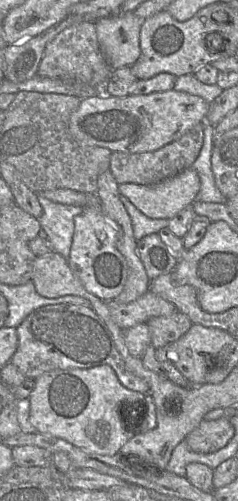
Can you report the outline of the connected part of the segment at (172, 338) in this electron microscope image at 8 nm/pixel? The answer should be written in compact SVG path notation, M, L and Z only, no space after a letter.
M180 311L168 316L153 317L147 325L151 334L151 344L159 349L177 341L193 325L191 320Z

